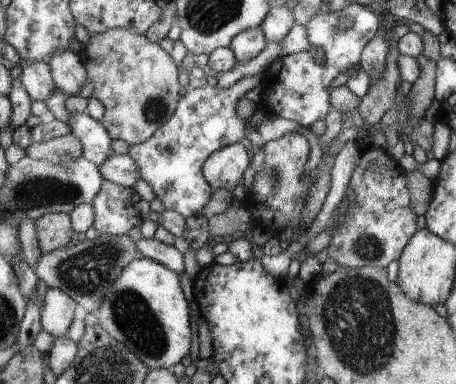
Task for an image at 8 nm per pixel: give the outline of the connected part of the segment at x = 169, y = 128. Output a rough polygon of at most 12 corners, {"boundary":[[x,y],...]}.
{"boundary":[[263,72],[187,91],[154,134],[129,145],[140,179],[182,218],[214,189],[219,148],[267,119],[239,100]]}

